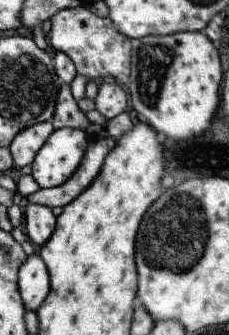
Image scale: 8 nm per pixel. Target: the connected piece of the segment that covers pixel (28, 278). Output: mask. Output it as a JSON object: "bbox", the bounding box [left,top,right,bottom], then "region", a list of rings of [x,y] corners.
{"bbox":[19,254,50,312],"region":[[[37,254],[30,255],[29,260],[22,265],[19,274],[21,295],[26,310],[30,310],[30,312],[34,312],[44,302],[44,298],[50,290],[46,272],[46,267]]]}

